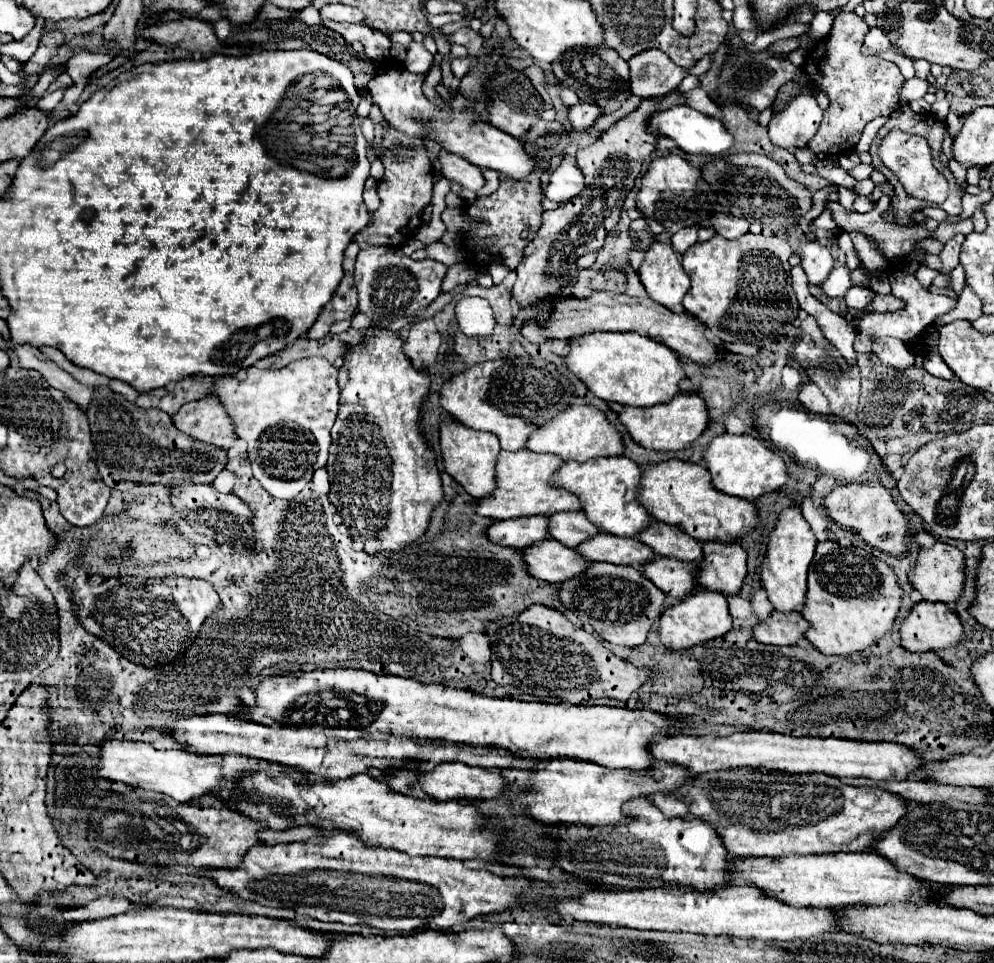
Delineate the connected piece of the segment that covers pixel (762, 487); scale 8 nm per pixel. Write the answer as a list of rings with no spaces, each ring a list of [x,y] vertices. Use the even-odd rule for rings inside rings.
[[[722,434],[716,436],[704,450],[704,462],[712,474],[712,484],[730,496],[756,500],[764,494],[780,490],[788,482],[788,468],[782,456],[770,448],[766,448],[758,438],[750,434],[734,436]]]

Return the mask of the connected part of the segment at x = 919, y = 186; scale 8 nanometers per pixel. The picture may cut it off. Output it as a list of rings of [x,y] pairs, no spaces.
[[[894,130],[882,140],[882,144],[880,144],[880,158],[898,176],[898,180],[902,182],[904,190],[910,196],[920,198],[920,200],[928,200],[928,202],[934,202],[934,204],[942,204],[946,200],[946,196],[948,196],[948,180],[934,166],[932,148],[928,146],[928,142],[924,138]]]

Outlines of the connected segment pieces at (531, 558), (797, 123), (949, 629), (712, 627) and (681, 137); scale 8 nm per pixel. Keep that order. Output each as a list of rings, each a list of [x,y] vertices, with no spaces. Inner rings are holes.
[[[552,538],[524,550],[524,562],[528,564],[528,572],[532,572],[532,576],[552,584],[562,584],[584,574],[590,564],[590,560],[586,560],[578,550]]]
[[[796,96],[786,108],[772,116],[768,124],[768,136],[774,146],[792,150],[794,146],[806,146],[816,134],[822,122],[824,110],[814,96]]]
[[[918,602],[900,628],[908,652],[936,652],[960,644],[964,628],[958,616],[942,602]]]
[[[696,592],[692,596],[686,596],[676,606],[666,608],[666,612],[660,616],[660,640],[670,650],[688,650],[698,644],[704,644],[708,640],[726,636],[732,630],[732,616],[728,612],[728,600],[724,594],[718,592]]]
[[[672,106],[664,112],[658,112],[658,116],[650,118],[650,132],[658,132],[658,134],[664,134],[664,136],[676,140],[680,150],[692,152],[692,154],[722,156],[724,152],[728,152],[734,146],[734,136],[726,130],[726,126],[720,120],[710,118],[690,106]]]

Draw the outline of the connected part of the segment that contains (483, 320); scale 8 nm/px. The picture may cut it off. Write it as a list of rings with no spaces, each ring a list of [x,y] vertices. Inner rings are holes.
[[[480,297],[461,299],[455,307],[455,316],[466,336],[488,336],[496,324],[488,301]]]

